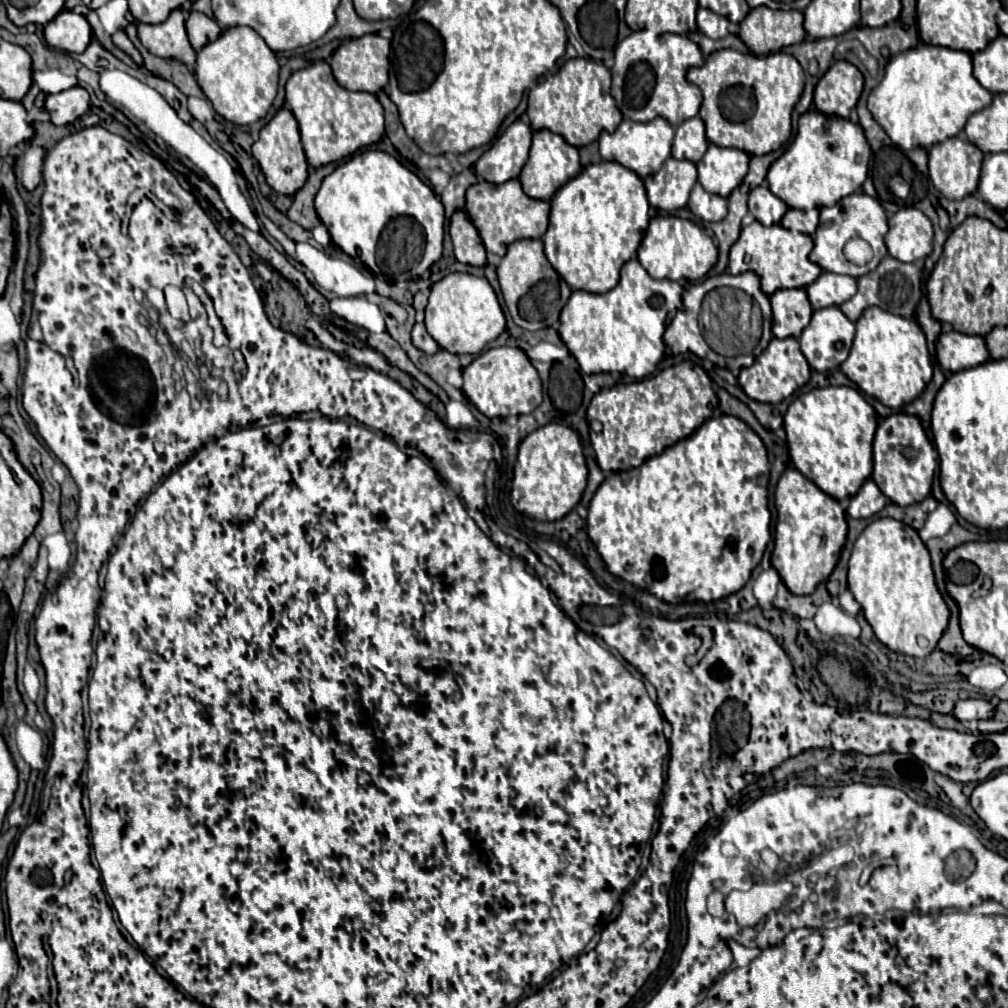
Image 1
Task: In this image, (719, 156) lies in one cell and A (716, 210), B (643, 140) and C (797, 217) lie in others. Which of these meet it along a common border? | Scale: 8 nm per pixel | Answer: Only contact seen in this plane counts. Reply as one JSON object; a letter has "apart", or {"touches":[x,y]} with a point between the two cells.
{"A":{"touches":[710,192]},"B":"apart","C":"apart"}

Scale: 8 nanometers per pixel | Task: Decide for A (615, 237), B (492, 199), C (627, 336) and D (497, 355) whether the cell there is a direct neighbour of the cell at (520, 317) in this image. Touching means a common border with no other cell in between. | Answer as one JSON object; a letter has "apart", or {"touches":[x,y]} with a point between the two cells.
{"A":{"touches":[554,267]},"B":{"touches":[518,239]},"C":{"touches":[562,309]},"D":"apart"}

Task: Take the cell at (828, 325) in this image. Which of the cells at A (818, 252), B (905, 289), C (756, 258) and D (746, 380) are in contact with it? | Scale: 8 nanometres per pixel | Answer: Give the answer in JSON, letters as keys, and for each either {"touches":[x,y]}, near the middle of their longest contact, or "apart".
{"A":"apart","B":{"touches":[846,315]},"C":"apart","D":{"touches":[804,356]}}

